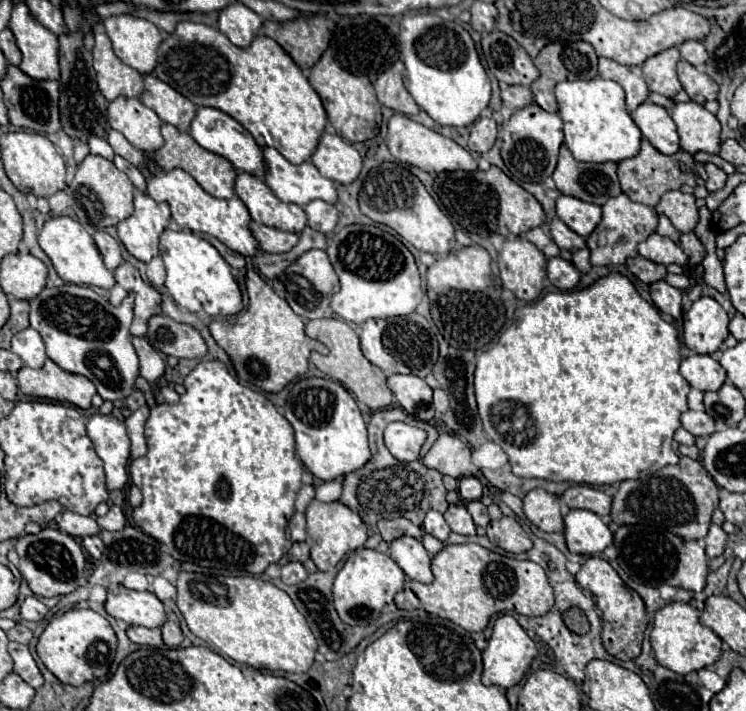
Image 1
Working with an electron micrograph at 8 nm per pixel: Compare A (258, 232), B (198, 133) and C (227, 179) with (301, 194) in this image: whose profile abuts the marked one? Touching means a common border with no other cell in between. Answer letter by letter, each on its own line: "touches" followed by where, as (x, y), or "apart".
A: apart
B: touches (263, 162)
C: apart

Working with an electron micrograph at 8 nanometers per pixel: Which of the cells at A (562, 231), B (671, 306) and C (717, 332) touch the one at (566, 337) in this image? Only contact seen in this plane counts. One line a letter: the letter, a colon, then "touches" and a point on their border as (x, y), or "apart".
A: apart
B: touches (658, 309)
C: touches (680, 338)

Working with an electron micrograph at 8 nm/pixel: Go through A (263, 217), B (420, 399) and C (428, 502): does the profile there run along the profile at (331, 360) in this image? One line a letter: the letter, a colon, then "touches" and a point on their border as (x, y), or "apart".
A: apart
B: touches (389, 389)
C: touches (382, 408)

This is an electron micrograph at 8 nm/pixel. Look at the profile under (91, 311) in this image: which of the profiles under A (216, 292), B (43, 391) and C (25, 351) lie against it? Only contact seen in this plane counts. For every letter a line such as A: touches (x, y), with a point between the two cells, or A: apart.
A: apart
B: touches (74, 373)
C: touches (42, 340)

